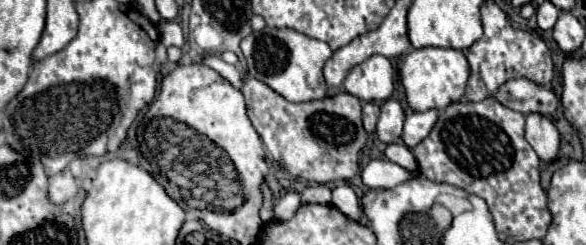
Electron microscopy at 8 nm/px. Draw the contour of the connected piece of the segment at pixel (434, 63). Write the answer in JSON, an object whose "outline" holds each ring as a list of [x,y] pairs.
{"outline":[[[425,47],[413,49],[401,67],[401,83],[405,87],[407,103],[413,111],[429,111],[429,109],[445,109],[447,105],[459,101],[465,93],[465,83],[469,77],[469,63],[463,51],[457,49],[441,49],[441,47]]]}

